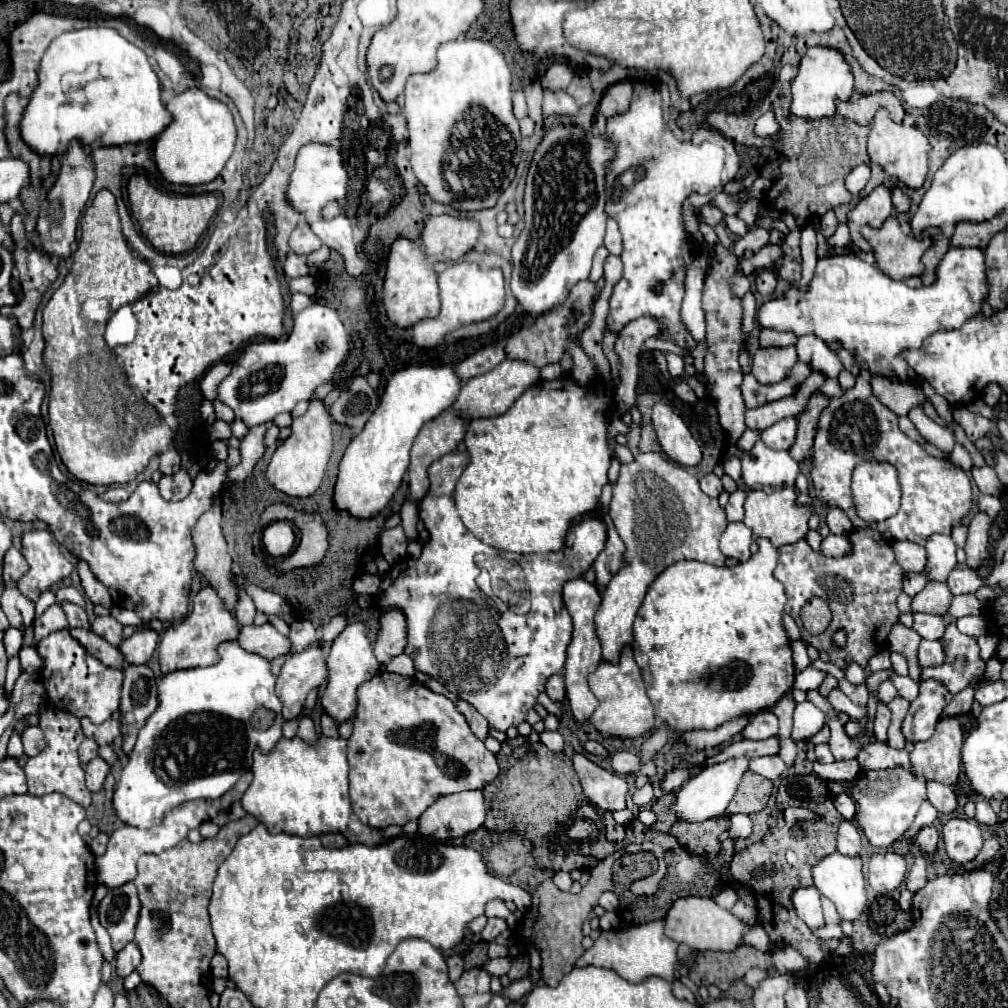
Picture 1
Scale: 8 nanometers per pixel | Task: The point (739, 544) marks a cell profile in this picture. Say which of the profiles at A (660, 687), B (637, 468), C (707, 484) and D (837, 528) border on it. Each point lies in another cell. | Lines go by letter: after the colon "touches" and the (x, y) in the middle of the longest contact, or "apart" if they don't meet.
A: touches (746, 560)
B: touches (719, 541)
C: apart
D: apart

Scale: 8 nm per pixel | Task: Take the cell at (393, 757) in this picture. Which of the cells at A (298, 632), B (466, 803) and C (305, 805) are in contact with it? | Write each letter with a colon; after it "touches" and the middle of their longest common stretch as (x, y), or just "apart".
A: apart
B: touches (447, 794)
C: touches (349, 795)

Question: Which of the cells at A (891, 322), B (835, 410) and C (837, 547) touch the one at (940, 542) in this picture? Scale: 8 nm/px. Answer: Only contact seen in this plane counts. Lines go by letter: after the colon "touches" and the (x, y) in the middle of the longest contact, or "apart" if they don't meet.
A: apart
B: touches (934, 534)
C: apart

